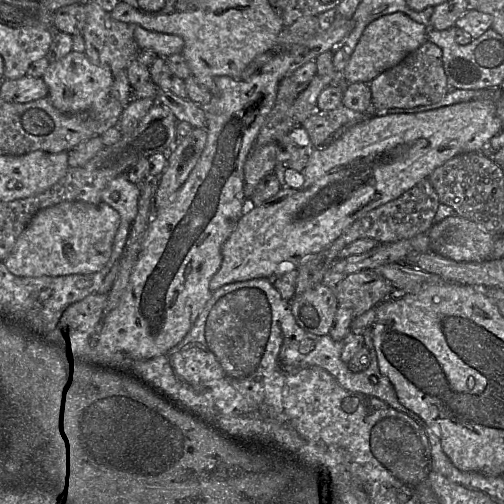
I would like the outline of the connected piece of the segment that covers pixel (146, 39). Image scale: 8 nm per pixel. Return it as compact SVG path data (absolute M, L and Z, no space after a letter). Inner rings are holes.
M139 25L134 29L134 38L139 50L153 50L162 58L181 53L184 47L184 40L178 35L153 32Z

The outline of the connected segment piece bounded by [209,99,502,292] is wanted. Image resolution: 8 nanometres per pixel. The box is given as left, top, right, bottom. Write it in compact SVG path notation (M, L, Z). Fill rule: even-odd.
M472 99L466 102L460 102L438 109L428 110L411 114L374 114L362 121L355 123L341 135L329 141L326 145L313 148L308 162L300 172L304 177L304 184L299 189L292 187L282 188L280 184L279 191L262 204L250 205L242 217L239 219L235 229L223 243L221 248L222 263L219 270L214 274L210 281L211 292L216 291L225 284L238 281L246 281L254 278L269 278L280 276L288 270L297 267L297 265L310 255L314 255L328 248L354 221L364 216L370 210L383 205L391 200L401 196L404 192L415 186L419 181L429 177L435 168L442 165L451 158L467 152L488 152L488 143L490 139L502 130L502 123L496 111L496 105L491 100Z

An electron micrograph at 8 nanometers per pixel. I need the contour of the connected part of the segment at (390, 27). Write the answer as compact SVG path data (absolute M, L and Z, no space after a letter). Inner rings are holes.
M402 12L381 16L364 29L346 67L339 74L346 84L355 82L369 84L379 74L400 63L427 41L427 31L426 26L415 22Z

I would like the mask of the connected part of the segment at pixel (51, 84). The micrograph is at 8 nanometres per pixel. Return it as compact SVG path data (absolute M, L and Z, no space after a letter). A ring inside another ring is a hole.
M75 51L51 62L42 79L48 87L47 98L63 113L78 113L92 107L101 107L111 95L113 85L113 74L109 68L93 64L84 52Z

